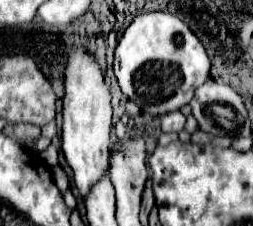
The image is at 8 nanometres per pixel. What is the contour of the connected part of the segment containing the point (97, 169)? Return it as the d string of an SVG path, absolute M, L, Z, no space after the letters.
M83 49L73 51L69 55L69 63L65 69L65 97L63 97L63 137L61 137L61 149L65 153L65 159L69 163L69 167L73 169L73 179L75 185L79 189L79 195L85 199L89 195L89 191L93 189L95 183L101 181L103 173L109 167L109 127L111 127L111 117L113 117L113 109L111 109L111 93L109 87L103 81L101 69L97 65L97 61L85 53Z

